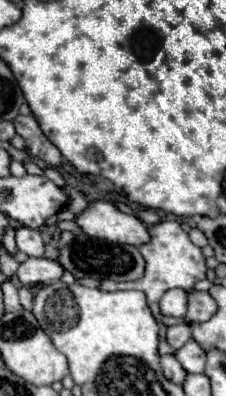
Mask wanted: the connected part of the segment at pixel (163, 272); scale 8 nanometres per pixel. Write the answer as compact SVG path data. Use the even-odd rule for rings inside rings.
M164 220L156 226L150 226L148 228L152 240L144 246L140 246L140 252L142 256L146 258L146 272L140 280L128 281L128 282L116 282L106 278L104 280L104 291L124 291L124 290L137 290L144 292L146 298L148 298L148 306L154 314L154 318L166 326L172 326L172 324L180 324L182 320L180 318L164 318L160 314L160 308L158 308L158 302L162 298L164 292L168 292L168 286L184 286L184 278L192 278L192 286L198 282L198 280L204 280L206 278L206 264L204 264L204 256L202 256L202 250L190 242L188 234L180 228L178 222L174 220Z

